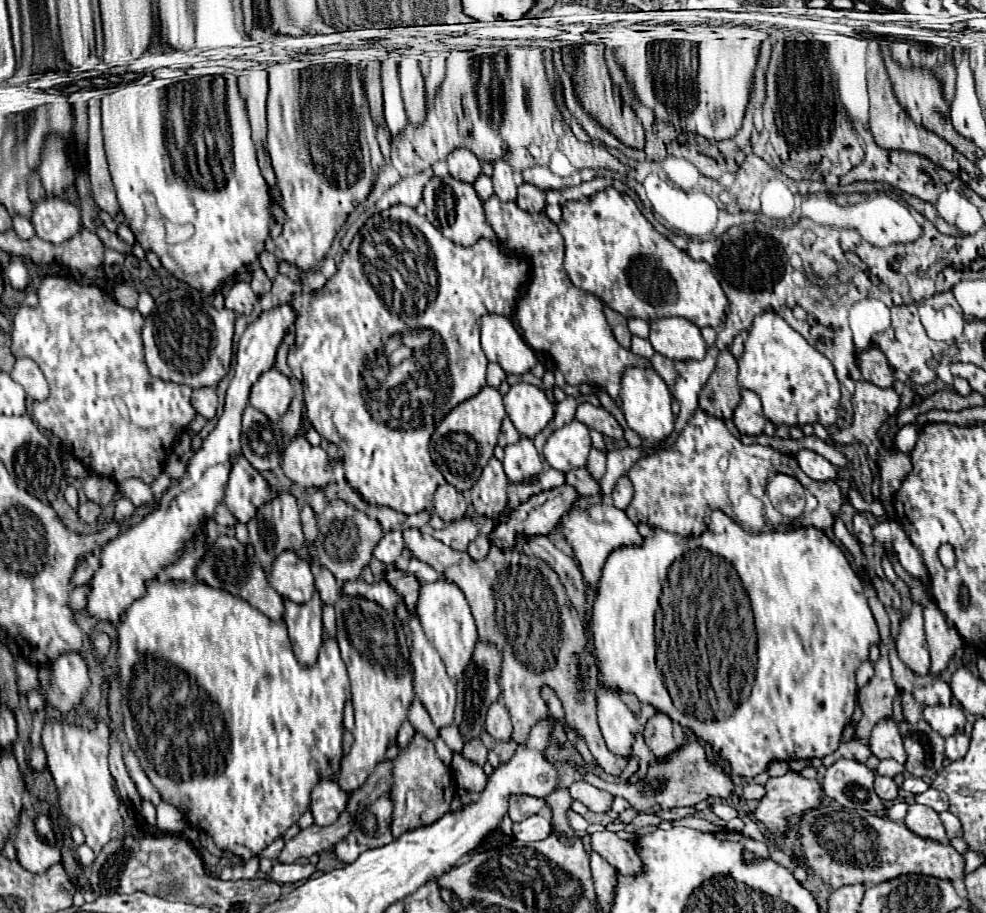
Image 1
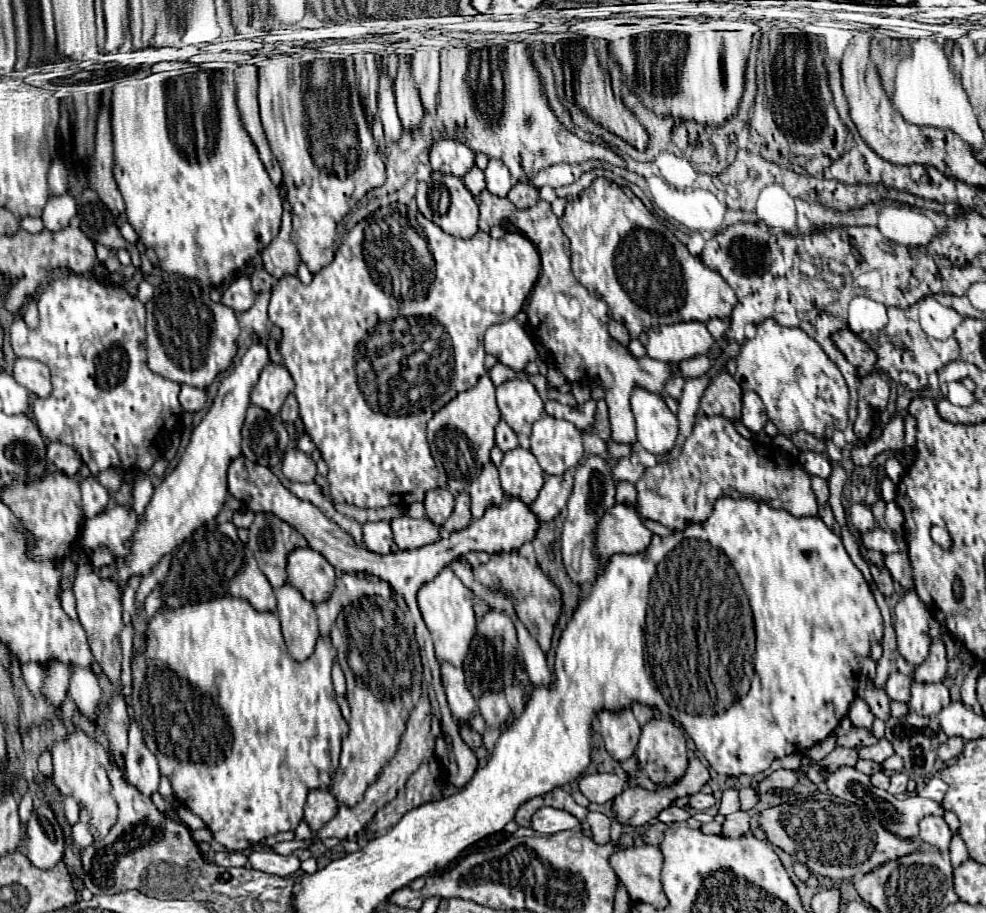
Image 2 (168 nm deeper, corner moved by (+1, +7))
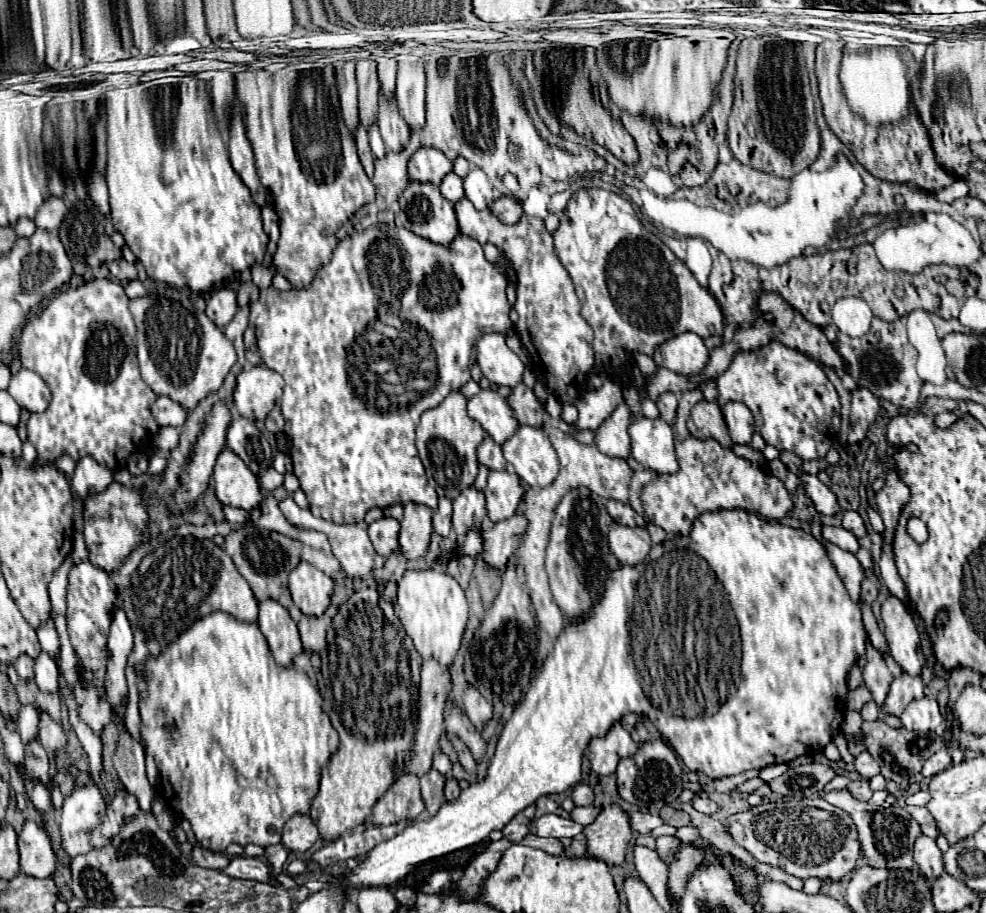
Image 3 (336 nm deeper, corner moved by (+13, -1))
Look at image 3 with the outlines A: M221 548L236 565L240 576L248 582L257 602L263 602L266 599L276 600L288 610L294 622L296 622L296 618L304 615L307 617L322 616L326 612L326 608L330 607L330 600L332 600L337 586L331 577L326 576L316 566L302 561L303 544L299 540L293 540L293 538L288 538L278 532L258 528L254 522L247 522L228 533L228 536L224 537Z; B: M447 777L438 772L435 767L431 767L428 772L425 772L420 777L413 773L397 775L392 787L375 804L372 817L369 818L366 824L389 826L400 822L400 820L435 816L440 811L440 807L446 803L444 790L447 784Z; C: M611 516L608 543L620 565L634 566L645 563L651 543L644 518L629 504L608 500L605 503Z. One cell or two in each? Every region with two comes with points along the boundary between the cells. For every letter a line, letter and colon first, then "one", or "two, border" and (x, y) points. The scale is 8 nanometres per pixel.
A: two, border (301, 560), (289, 572), (287, 588), (293, 603), (305, 614)
B: two, border (419, 777), (418, 783), (426, 815)
C: two, border (610, 521), (613, 520), (621, 525), (642, 525), (644, 527)

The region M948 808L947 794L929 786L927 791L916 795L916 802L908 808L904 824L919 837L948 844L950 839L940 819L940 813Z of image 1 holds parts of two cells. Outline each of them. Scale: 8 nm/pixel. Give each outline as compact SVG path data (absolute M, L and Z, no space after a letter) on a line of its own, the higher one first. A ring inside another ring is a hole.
M929 786L927 791L916 795L916 802L920 803L920 805L931 807L938 814L942 813L942 811L947 811L949 808L947 794L931 786Z
M913 803L910 805L905 816L904 824L919 837L931 839L939 843L948 844L946 829L940 819L940 814L936 813L931 807Z

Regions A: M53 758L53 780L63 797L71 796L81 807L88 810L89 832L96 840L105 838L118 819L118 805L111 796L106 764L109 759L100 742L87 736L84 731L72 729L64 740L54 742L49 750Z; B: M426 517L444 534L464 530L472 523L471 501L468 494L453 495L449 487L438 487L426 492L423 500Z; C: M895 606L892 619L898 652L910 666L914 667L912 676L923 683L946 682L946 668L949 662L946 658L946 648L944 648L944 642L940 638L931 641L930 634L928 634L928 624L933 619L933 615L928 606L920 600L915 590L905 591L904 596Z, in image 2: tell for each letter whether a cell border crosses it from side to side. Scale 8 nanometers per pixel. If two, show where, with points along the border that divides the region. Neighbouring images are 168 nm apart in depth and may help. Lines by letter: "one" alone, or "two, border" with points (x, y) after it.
A: one
B: two, border (455, 495), (453, 509), (440, 528)
C: two, border (931, 641), (927, 655), (914, 669)

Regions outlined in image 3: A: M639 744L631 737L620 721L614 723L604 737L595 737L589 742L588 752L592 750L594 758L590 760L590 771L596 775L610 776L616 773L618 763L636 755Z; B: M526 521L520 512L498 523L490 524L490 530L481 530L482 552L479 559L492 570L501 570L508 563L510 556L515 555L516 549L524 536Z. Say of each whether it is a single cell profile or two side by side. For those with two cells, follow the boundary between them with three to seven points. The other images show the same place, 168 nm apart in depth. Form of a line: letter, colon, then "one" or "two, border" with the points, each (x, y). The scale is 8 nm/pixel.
A: one
B: one

